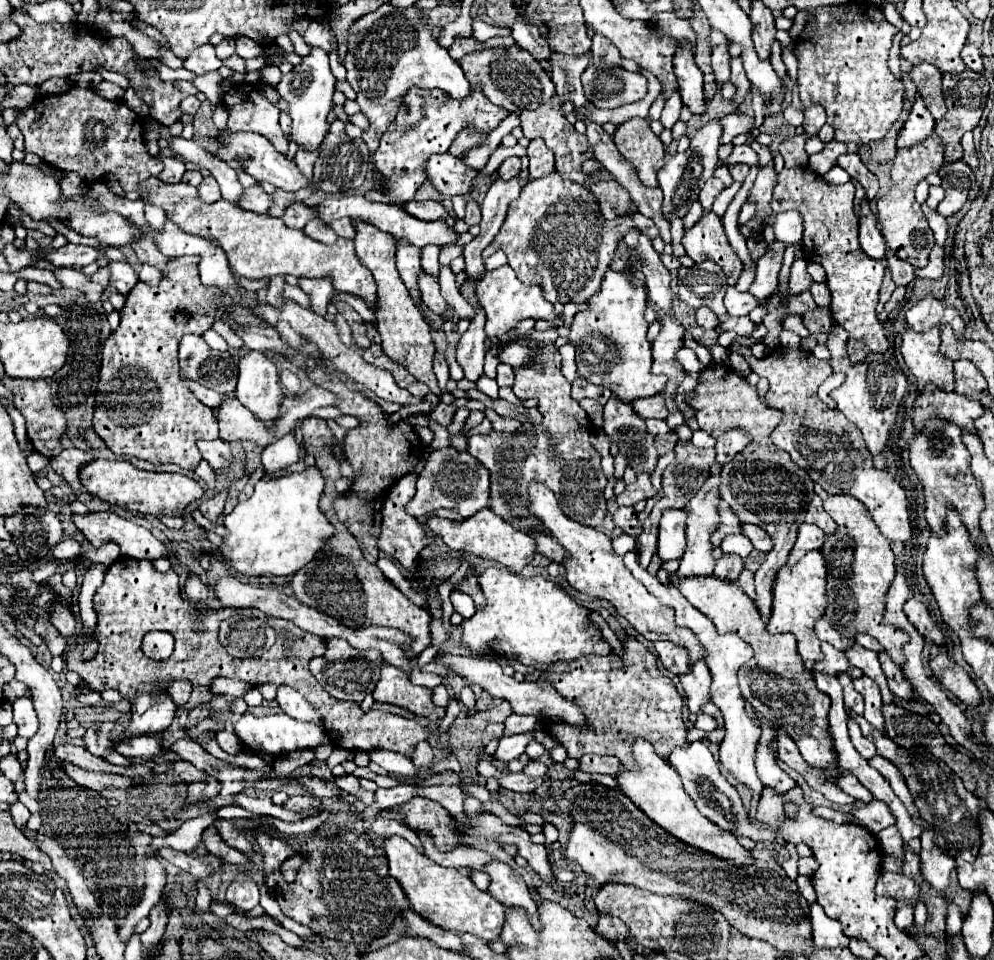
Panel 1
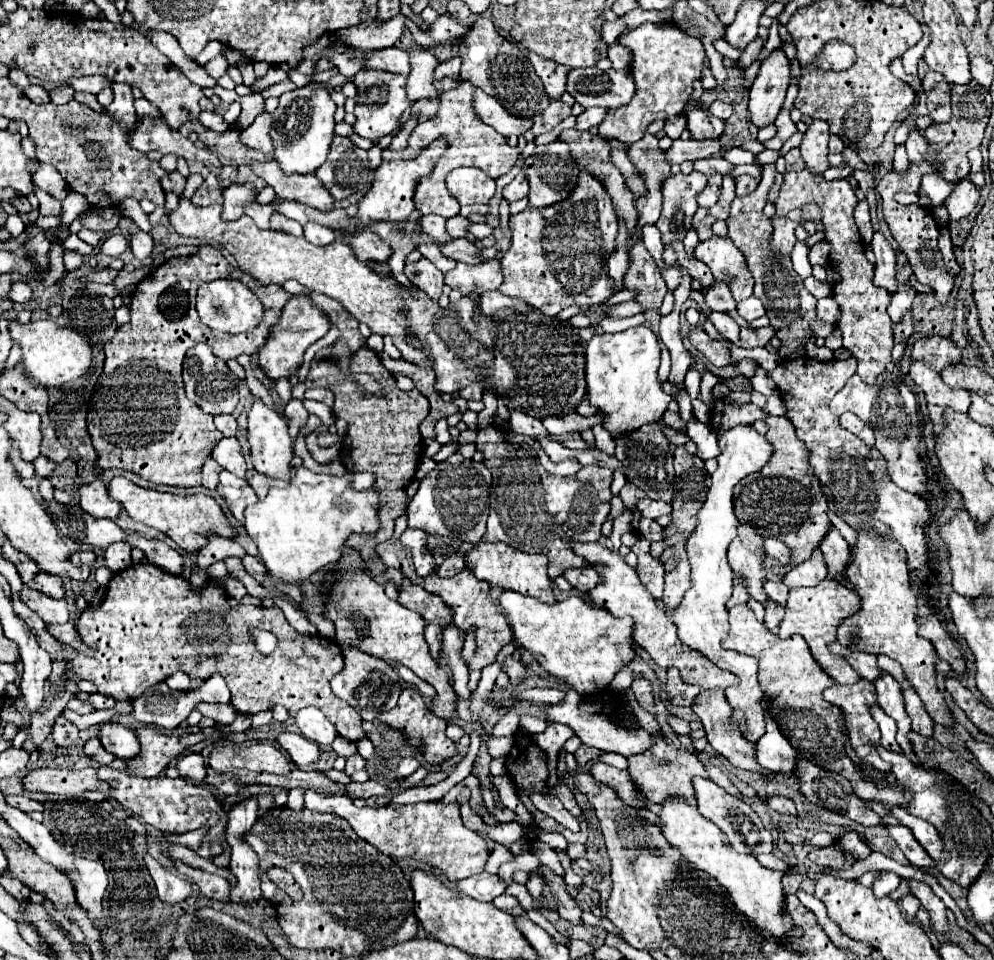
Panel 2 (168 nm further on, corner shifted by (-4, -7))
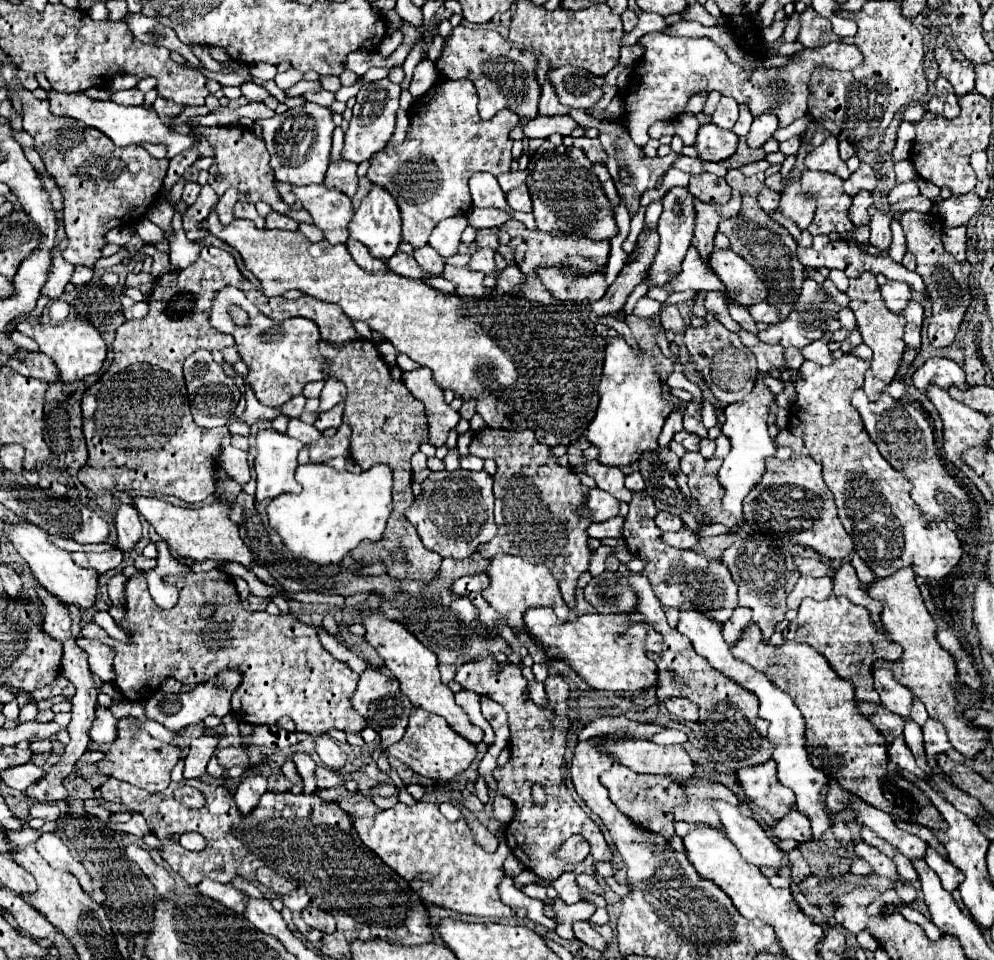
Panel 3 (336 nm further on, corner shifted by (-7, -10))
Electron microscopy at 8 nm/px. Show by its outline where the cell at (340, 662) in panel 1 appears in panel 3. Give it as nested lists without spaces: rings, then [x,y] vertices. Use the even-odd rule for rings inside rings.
[[[366,668],[360,674],[358,686],[352,694],[352,706],[366,718],[368,726],[374,728],[380,738],[382,738],[382,746],[386,748],[388,744],[394,744],[394,740],[398,740],[404,734],[404,728],[408,724],[408,716],[412,710],[412,704],[408,700],[408,696],[404,696],[400,692],[400,684],[396,678],[390,678],[374,668]]]

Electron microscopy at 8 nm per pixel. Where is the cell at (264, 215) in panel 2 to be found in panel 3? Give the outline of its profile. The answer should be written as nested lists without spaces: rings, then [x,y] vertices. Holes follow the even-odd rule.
[[[236,202],[236,206],[234,206],[234,216],[236,216],[236,218],[252,220],[258,228],[264,228],[264,218],[256,212],[254,204],[248,204],[248,202]]]

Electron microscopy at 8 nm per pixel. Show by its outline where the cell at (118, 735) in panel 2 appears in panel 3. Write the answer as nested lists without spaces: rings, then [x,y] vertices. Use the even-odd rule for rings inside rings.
[[[98,708],[96,720],[90,728],[90,738],[94,742],[110,744],[116,740],[116,736],[118,736],[118,720],[112,716],[112,712],[108,708]]]

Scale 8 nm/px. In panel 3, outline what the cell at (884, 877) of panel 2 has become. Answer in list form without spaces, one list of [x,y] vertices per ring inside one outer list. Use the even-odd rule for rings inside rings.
[[[858,842],[854,846],[854,854],[862,860],[866,860],[870,866],[872,866],[872,872],[868,874],[868,878],[874,878],[874,876],[884,876],[888,880],[892,880],[894,884],[898,882],[898,872],[896,872],[896,866],[894,862],[882,854],[878,848],[866,844],[866,842]]]

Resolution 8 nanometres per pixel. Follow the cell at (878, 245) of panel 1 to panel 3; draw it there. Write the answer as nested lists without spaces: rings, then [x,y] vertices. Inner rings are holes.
[[[888,280],[884,286],[880,286],[880,292],[886,306],[892,308],[892,312],[902,312],[906,302],[910,300],[910,286],[904,282]]]

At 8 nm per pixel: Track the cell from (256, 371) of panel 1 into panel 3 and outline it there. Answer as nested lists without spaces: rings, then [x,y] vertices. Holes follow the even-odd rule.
[[[262,428],[256,434],[256,458],[254,458],[254,470],[256,470],[256,500],[274,498],[280,492],[300,492],[300,484],[294,478],[294,470],[298,466],[298,452],[304,444],[290,438],[288,434],[282,434],[274,428]]]

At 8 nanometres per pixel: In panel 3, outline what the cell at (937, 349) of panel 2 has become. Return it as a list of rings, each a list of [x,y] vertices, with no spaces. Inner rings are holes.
[[[928,358],[912,374],[912,382],[922,392],[926,392],[926,386],[930,382],[938,384],[940,388],[950,388],[950,386],[966,388],[962,366],[958,362],[954,362],[954,360],[950,360],[950,358]]]

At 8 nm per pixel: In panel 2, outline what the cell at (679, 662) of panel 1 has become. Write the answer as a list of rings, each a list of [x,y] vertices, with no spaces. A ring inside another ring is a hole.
[[[669,669],[669,671],[667,671],[665,693],[667,693],[667,701],[669,701],[669,703],[679,705],[679,707],[691,707],[693,701],[699,697],[701,691],[703,691],[701,687],[685,685],[677,669]]]

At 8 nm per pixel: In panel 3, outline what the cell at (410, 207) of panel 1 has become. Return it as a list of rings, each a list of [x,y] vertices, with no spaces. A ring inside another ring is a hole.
[[[454,216],[454,218],[446,218],[440,220],[436,224],[436,228],[430,234],[430,246],[444,258],[450,258],[454,254],[458,254],[458,246],[460,246],[460,236],[464,232],[464,228],[468,226],[466,216]]]

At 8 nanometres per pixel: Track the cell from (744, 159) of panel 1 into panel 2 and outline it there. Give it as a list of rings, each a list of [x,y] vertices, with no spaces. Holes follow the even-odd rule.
[[[707,157],[707,159],[693,161],[693,169],[699,171],[699,173],[707,173],[707,175],[713,175],[713,173],[729,175],[733,165],[729,161],[725,161],[723,157]]]

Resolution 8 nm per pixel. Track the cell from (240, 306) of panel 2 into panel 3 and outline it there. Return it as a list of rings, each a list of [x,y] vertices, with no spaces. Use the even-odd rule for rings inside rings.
[[[230,286],[230,288],[222,288],[216,292],[216,296],[212,300],[212,308],[208,312],[208,320],[214,330],[228,332],[234,336],[236,350],[240,352],[242,360],[248,364],[248,382],[250,382],[256,398],[264,406],[280,408],[292,396],[300,394],[304,384],[314,382],[314,380],[326,380],[326,376],[328,376],[328,364],[324,362],[322,354],[318,352],[320,332],[318,332],[316,324],[308,318],[294,316],[294,318],[282,320],[282,322],[278,322],[278,330],[276,330],[274,320],[260,314],[258,308],[244,296],[242,290]],[[230,304],[238,304],[240,308],[244,308],[248,312],[248,316],[250,316],[248,326],[240,328],[230,320],[228,312],[226,312],[226,308]]]

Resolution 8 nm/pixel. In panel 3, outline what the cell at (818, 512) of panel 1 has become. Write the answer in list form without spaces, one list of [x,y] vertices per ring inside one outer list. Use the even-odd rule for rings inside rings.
[[[840,560],[840,566],[834,568],[834,594],[836,596],[838,594],[840,596],[846,596],[850,602],[868,608],[870,614],[872,614],[872,618],[874,618],[874,622],[880,626],[880,604],[876,604],[868,596],[868,592],[864,592],[862,584],[858,582],[856,570],[846,560]]]

